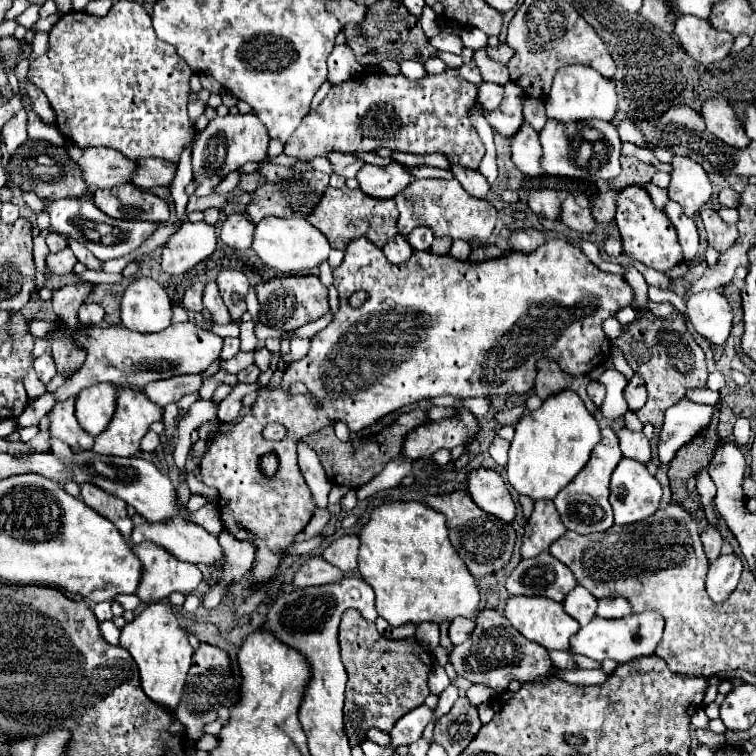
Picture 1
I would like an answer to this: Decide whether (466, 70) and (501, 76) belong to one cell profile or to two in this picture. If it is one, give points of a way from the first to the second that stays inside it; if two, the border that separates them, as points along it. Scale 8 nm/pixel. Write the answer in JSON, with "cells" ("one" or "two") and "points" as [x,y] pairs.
{"cells":"two","points":[[473,61],[476,63],[476,66],[480,69],[483,82]]}

